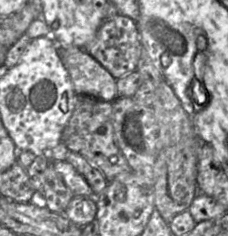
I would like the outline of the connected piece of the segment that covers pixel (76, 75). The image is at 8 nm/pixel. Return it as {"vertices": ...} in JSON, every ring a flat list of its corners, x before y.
{"vertices":[[53,40,53,44,62,55,62,62,68,70,75,93,84,94,104,101,114,101,117,98,116,79,88,52,84,49,61,45,59,41]]}

